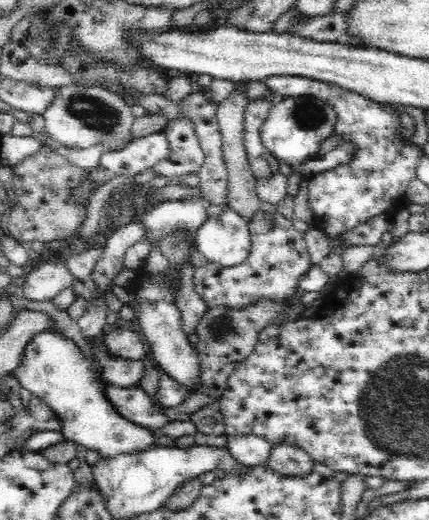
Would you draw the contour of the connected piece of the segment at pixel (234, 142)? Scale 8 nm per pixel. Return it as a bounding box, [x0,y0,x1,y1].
[217,81,260,223]

